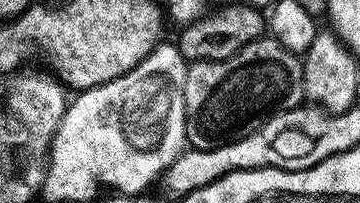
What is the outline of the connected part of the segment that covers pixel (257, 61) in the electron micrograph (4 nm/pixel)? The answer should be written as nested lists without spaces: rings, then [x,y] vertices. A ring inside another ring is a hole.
[[[261,36],[221,61],[191,62],[184,84],[187,144],[194,149],[228,145],[247,135],[261,118],[301,108],[304,100],[303,60],[271,36]]]

